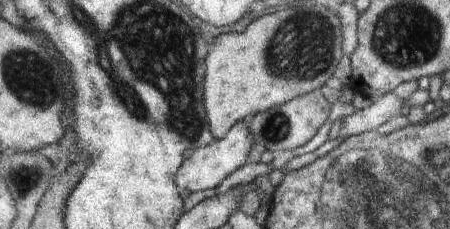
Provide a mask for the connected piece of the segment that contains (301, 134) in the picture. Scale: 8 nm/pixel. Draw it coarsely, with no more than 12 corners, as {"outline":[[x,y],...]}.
{"outline":[[318,89],[256,113],[253,145],[305,145],[331,106]]}

